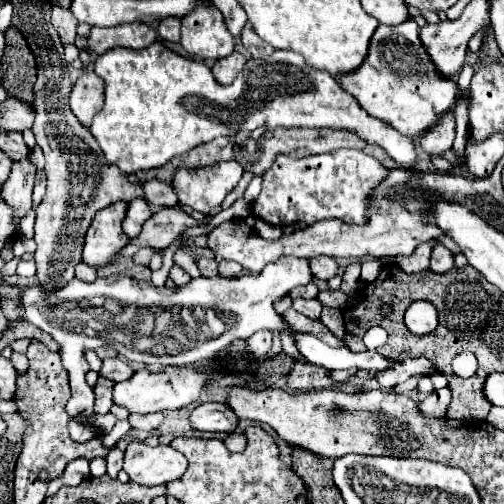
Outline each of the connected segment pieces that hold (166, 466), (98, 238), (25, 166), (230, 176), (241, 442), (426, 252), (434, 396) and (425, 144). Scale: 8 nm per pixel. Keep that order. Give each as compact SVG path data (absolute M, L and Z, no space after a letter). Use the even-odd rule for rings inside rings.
M130 442L124 452L124 472L132 482L142 486L168 484L186 472L186 456L172 446L148 446L144 442Z
M128 202L110 204L96 212L88 232L86 244L82 252L82 260L90 266L102 268L114 260L116 252L120 252L128 244L128 234L122 230L122 222L128 212Z
M32 150L24 160L12 164L12 172L2 188L2 198L14 208L18 218L24 218L32 208L32 186L36 178L36 166L32 162Z
M228 160L222 164L214 164L214 168L178 168L178 172L174 172L172 188L176 190L180 204L190 206L192 210L198 210L202 214L208 214L210 210L222 204L222 200L236 188L238 182L240 182L240 164Z
M226 436L224 444L230 452L242 452L246 448L246 436Z
M436 240L424 242L420 244L410 256L396 256L394 262L406 272L406 274L416 274L422 270L428 270L428 258L430 258L430 250L436 244Z
M450 388L434 390L426 400L422 400L422 402L418 404L418 408L422 410L424 416L430 416L430 418L442 418L442 416L446 416L446 410L448 410L450 400L452 400Z
M444 116L438 128L426 132L420 138L420 148L430 156L440 156L442 152L450 150L454 142L454 116Z

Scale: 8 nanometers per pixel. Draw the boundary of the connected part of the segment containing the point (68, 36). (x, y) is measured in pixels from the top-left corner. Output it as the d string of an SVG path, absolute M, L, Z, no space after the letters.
M52 8L52 26L56 28L62 44L74 44L76 40L76 20L70 10Z

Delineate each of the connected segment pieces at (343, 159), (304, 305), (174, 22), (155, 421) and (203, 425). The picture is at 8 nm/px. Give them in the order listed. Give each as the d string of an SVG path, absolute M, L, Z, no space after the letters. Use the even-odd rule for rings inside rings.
M338 150L302 159L280 155L264 174L262 192L250 210L256 218L272 226L290 226L304 222L306 226L322 220L342 220L344 224L366 224L372 190L386 180L388 168L376 158L360 150Z
M296 298L296 300L292 302L292 308L294 308L296 312L304 314L304 316L310 316L310 318L320 318L320 314L322 314L322 304L320 304L316 298L312 298L312 300Z
M170 16L170 20L162 20L158 24L158 34L164 38L164 40L170 40L170 42L180 42L180 20L176 16Z
M156 412L156 414L130 414L130 426L134 430L144 430L144 432L150 432L150 430L156 430L160 424L162 424L162 412Z
M198 404L190 414L190 424L198 432L232 434L238 426L238 418L228 404Z

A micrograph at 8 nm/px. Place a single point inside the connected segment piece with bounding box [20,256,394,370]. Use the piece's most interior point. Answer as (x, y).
(112, 312)

